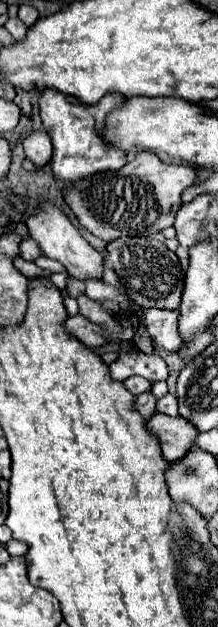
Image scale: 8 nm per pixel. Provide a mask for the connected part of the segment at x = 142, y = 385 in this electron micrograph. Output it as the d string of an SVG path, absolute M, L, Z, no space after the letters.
M131 376L131 378L125 380L125 388L127 388L133 396L139 396L141 392L151 390L151 382L145 380L145 378L141 378L141 376Z

